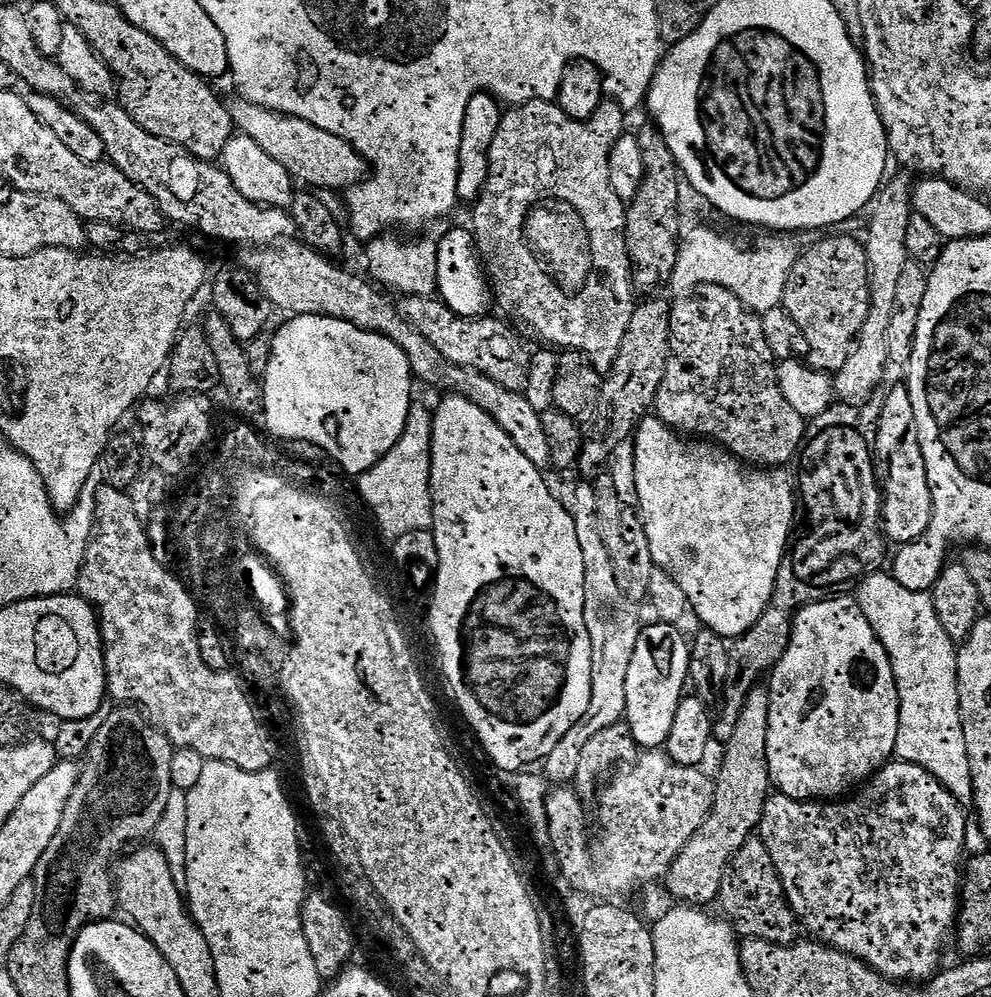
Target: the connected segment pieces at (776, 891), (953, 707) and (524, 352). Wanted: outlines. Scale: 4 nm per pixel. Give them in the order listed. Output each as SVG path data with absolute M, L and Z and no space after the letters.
M759 838L746 841L729 862L722 878L718 904L724 907L723 915L741 937L775 944L795 944L801 939L802 925L788 904L774 858L770 858L770 850L766 850Z
M887 571L873 572L871 576L859 581L858 599L862 606L862 614L874 626L882 646L886 646L886 654L890 658L890 666L894 670L894 682L898 686L900 699L900 721L898 722L898 742L895 759L905 760L911 764L922 766L958 798L965 806L975 805L974 782L970 774L970 758L966 750L966 738L962 730L960 717L960 699L958 698L958 666L956 665L957 645L952 642L942 628L938 612L927 592L906 590L906 586L893 578Z
M427 296L403 297L402 311L413 326L444 355L444 359L460 368L472 368L488 378L506 386L511 392L523 393L528 387L533 349L524 345L524 340L496 314L462 317L440 298Z

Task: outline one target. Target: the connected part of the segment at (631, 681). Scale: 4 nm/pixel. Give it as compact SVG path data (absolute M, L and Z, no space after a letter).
M653 622L654 624L641 627L638 646L634 646L634 658L630 658L630 671L626 674L626 710L624 715L632 736L644 750L660 750L667 745L670 726L674 726L674 714L678 714L678 706L686 695L686 685L689 683L688 653L689 641L677 625Z

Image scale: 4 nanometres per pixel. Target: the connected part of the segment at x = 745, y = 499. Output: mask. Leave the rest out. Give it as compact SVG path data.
M649 414L641 420L634 433L634 482L638 486L638 498L640 499L640 512L644 515L644 525L646 526L646 538L650 542L650 554L652 563L657 568L661 568L674 578L678 585L682 586L683 593L686 594L689 605L696 610L696 616L701 620L703 627L709 632L717 632L725 638L735 638L750 630L754 622L766 610L766 606L772 602L776 579L780 577L780 563L784 560L784 553L788 550L790 537L794 531L792 519L798 516L798 496L794 491L794 484L788 481L787 471L761 470L756 466L749 466L732 455L727 449L715 442L705 442L700 438L685 438L681 433L666 425L655 414Z

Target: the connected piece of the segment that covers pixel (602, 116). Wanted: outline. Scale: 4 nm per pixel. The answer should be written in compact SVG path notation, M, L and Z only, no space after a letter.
M611 98L605 99L604 103L598 106L598 110L589 120L575 120L574 118L570 118L570 114L566 114L560 109L559 103L551 100L531 100L528 104L509 107L500 117L498 134L494 134L494 146L490 146L490 178L486 178L486 186L482 190L479 200L475 201L473 208L476 209L472 212L472 222L470 222L470 228L472 232L475 233L480 257L483 260L484 267L487 269L487 277L491 283L491 287L494 289L495 295L498 297L499 306L501 304L501 306L509 312L509 314L507 313L509 317L517 316L522 323L529 324L529 326L545 340L545 342L543 342L545 345L555 346L560 350L575 350L577 352L586 353L587 356L592 359L592 365L594 365L601 374L611 372L614 358L618 358L618 346L622 346L622 338L626 338L626 330L630 326L630 318L634 314L638 303L637 297L634 295L634 285L632 283L632 263L630 262L628 247L626 246L626 218L628 217L628 210L626 202L622 198L618 198L618 194L614 194L614 186L610 186L610 150L614 150L614 142L618 142L618 138L622 138L626 135L624 116L626 116L625 108Z

